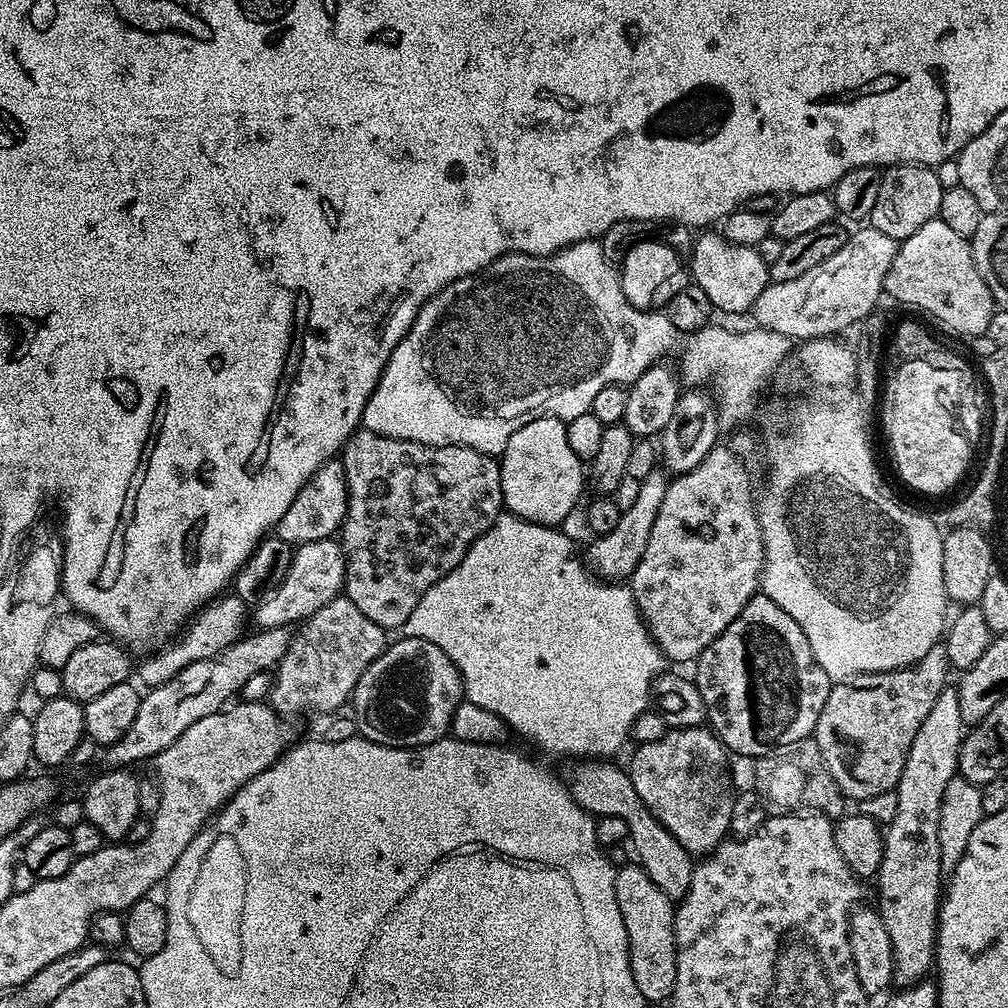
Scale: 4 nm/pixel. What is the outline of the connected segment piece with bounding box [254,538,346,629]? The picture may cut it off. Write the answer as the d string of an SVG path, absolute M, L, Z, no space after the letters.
M335 539L306 542L293 551L292 561L277 588L272 589L255 605L257 629L288 628L299 625L314 615L326 602L344 591L346 562L344 552Z

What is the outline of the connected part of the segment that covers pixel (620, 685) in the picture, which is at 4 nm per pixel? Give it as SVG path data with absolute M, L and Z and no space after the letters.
M501 514L492 525L487 528L479 538L472 543L470 550L466 554L466 558L462 558L462 562L458 562L458 566L454 570L450 570L450 574L446 574L446 578L442 578L434 586L430 586L430 590L426 590L426 594L422 594L422 602L418 602L418 606L414 606L414 614L410 614L410 618L406 618L404 627L402 629L405 636L417 636L426 642L434 642L434 646L438 646L450 658L450 662L454 662L454 666L460 671L460 681L464 683L464 696L470 702L474 702L474 706L482 706L489 708L494 714L498 714L498 718L502 718L505 724L513 733L516 732L520 736L525 736L528 740L533 740L538 747L544 752L553 752L556 756L576 756L572 758L612 758L616 751L623 746L624 743L629 743L632 727L643 712L649 711L650 708L650 689L656 677L666 668L666 657L660 651L656 641L652 639L651 634L648 632L648 627L644 624L644 619L640 616L638 606L632 597L631 587L625 586L620 582L605 582L601 577L593 574L587 563L576 553L576 544L567 536L566 533L560 532L559 527L550 524L535 524L534 522L526 522L522 518L513 516L511 514Z

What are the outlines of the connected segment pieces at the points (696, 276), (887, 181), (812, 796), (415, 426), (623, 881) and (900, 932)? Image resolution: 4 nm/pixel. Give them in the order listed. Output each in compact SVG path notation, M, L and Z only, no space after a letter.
M704 230L693 239L690 249L691 283L696 284L710 298L713 309L720 312L747 313L758 302L758 294L770 283L770 265L758 258L755 248L731 244L719 231Z
M926 164L891 165L883 169L878 198L874 198L874 210L870 210L867 223L898 242L905 240L914 234L914 230L939 217L943 193L944 187L938 182L935 167Z
M815 739L799 740L790 746L775 748L773 752L759 757L755 764L754 791L762 798L765 813L791 816L801 812L818 812L829 818L845 815L846 797L834 782L826 766L826 758L822 758L822 750L818 750Z
M599 243L571 244L567 250L555 252L551 258L529 258L521 252L507 252L503 258L486 266L477 275L467 276L455 284L446 286L421 306L416 315L416 322L410 326L407 337L398 348L392 349L392 359L384 367L384 375L378 382L376 395L369 396L366 402L362 417L363 427L386 438L398 438L430 446L461 444L485 452L487 456L499 458L504 455L506 442L510 442L510 434L526 426L526 422L534 422L534 418L543 416L553 416L565 422L578 418L578 414L586 414L592 410L592 403L598 390L606 390L606 386L611 384L630 386L647 368L663 361L664 355L675 346L678 333L663 311L654 311L641 311L626 300L622 286L618 282L617 269L604 259L604 252Z
M639 866L621 867L617 871L616 893L618 894L618 910L622 910L622 922L626 922L628 949L630 950L628 968L634 974L634 982L638 990L642 990L642 998L645 1002L667 1001L672 995L676 981L674 901L666 898L666 894L658 890L654 882L650 882L648 875Z
M945 686L938 698L934 698L934 706L930 706L930 714L922 726L918 726L918 734L914 734L914 743L910 746L910 754L906 754L906 766L902 766L902 778L898 778L894 789L898 798L898 810L894 810L894 818L884 832L884 853L880 868L876 871L876 896L880 899L878 911L882 922L886 922L886 934L890 936L890 946L894 954L894 980L897 985L909 986L919 983L927 977L934 964L936 954L936 922L940 914L942 899L942 881L946 870L942 866L942 850L938 842L938 822L942 798L946 794L946 786L957 779L960 767L960 747L964 744L966 726L962 722L962 714L958 710L958 694L955 687Z

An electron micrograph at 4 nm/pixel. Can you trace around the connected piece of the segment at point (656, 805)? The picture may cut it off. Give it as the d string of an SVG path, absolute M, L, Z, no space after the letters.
M711 727L674 728L664 733L656 742L646 742L635 749L632 765L627 765L628 777L634 782L634 790L638 790L638 798L646 802L646 806L686 846L686 850L693 854L707 854L729 835L730 810L732 809L732 776L728 773L728 759L730 753L724 743L716 737Z

